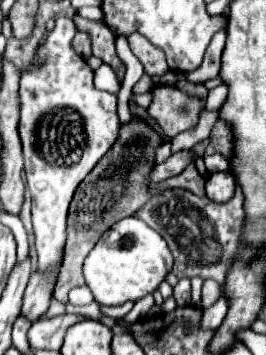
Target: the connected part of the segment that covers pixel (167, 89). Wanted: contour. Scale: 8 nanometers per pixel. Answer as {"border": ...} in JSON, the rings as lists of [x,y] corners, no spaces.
{"border":[[[153,86],[151,96],[153,100],[147,108],[147,114],[161,126],[165,140],[191,130],[197,124],[201,110],[205,110],[205,98],[201,100],[197,96],[191,96],[177,86]]]}

